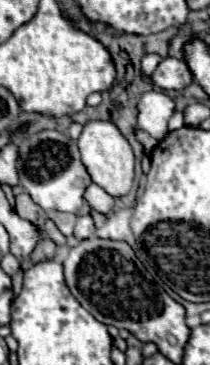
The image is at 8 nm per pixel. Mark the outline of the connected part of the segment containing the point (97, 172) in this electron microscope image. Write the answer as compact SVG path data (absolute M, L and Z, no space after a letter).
M88 121L76 143L82 153L82 163L86 165L96 185L100 185L112 197L122 197L130 191L134 179L134 153L126 137L118 131L118 127L112 121Z

